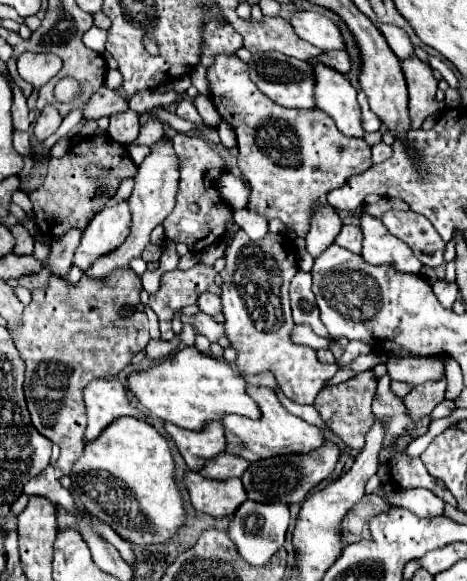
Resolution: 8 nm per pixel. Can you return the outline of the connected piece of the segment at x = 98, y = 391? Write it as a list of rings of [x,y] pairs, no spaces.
[[[94,379],[84,387],[82,395],[88,415],[88,427],[84,435],[86,441],[96,439],[96,435],[100,435],[100,431],[108,423],[112,423],[112,419],[118,419],[118,415],[132,415],[144,419],[144,413],[130,405],[124,385],[116,379]]]

